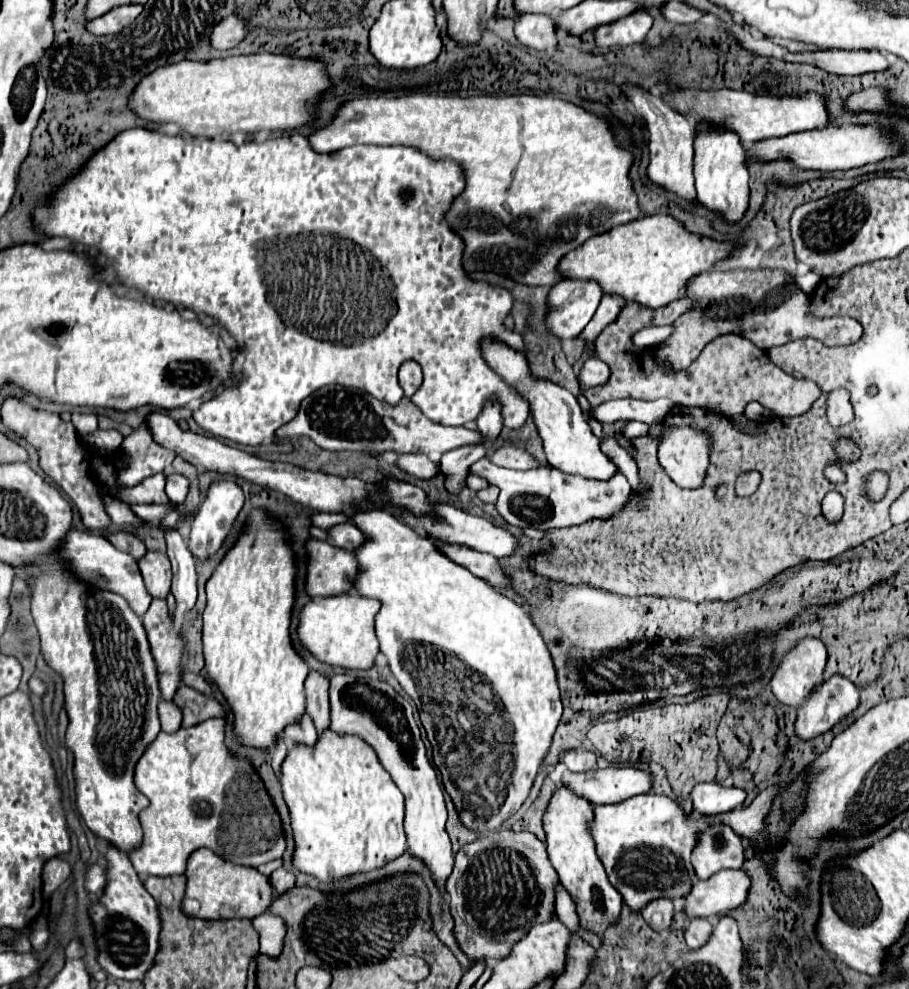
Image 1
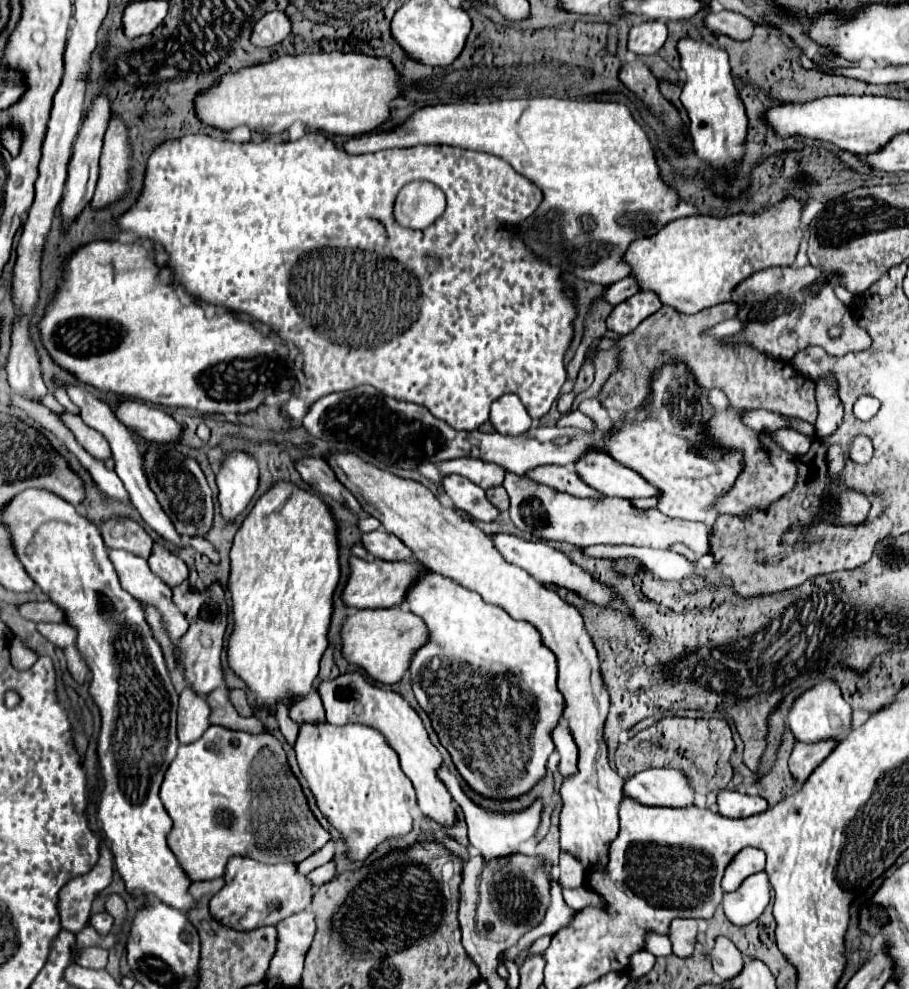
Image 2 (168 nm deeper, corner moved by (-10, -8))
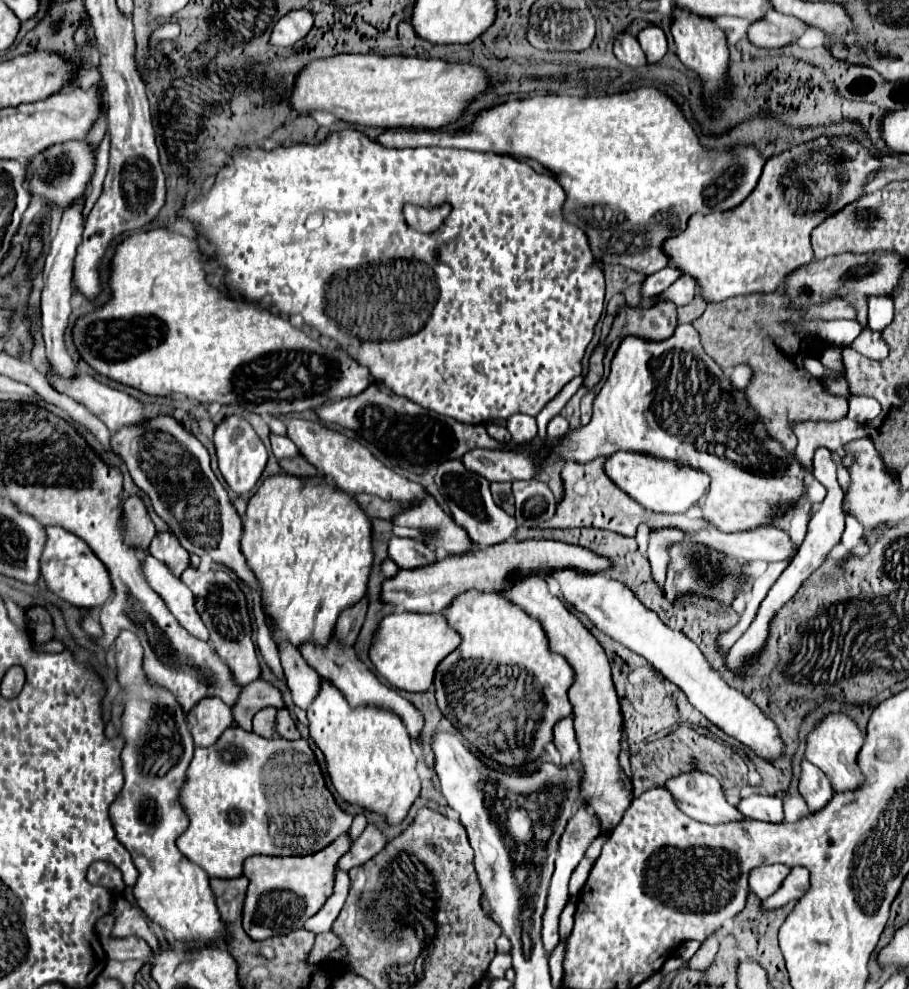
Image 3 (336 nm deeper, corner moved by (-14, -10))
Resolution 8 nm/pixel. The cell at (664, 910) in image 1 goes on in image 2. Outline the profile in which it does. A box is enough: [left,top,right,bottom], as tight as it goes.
[667,919,697,957]

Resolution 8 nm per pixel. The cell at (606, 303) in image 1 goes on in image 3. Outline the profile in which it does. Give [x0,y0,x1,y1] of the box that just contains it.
[659,275,695,305]

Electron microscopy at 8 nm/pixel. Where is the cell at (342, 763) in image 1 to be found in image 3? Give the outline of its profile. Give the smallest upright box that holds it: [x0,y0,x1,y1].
[307,679,421,825]

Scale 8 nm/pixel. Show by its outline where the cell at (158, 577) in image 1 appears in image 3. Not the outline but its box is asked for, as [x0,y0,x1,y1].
[149,531,189,577]

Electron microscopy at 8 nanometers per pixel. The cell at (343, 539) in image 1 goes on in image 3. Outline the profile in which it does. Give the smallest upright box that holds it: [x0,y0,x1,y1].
[389,537,439,569]

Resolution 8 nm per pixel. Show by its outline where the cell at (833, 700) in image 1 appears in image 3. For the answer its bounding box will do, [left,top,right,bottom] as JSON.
[798,760,833,813]

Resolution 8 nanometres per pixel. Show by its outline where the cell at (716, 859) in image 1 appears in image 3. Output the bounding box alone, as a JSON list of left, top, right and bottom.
[749,865,791,899]

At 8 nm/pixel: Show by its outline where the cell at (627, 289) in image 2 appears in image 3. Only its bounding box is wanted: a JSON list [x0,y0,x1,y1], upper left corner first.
[641,267,683,297]

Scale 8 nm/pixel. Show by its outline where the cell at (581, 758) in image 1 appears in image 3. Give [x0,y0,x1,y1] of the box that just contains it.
[553,717,579,765]

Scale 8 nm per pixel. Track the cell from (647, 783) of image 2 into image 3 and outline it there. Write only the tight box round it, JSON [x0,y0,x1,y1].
[665,771,747,823]

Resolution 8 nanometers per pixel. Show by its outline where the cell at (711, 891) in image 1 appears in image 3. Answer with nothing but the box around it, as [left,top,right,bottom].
[763,867,809,911]

